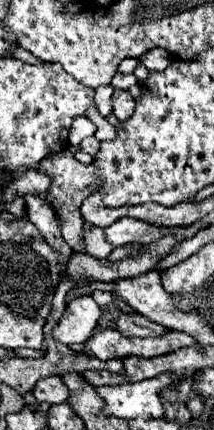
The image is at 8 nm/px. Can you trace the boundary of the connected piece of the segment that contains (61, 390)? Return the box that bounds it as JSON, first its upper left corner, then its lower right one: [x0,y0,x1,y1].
[32,377,70,405]

